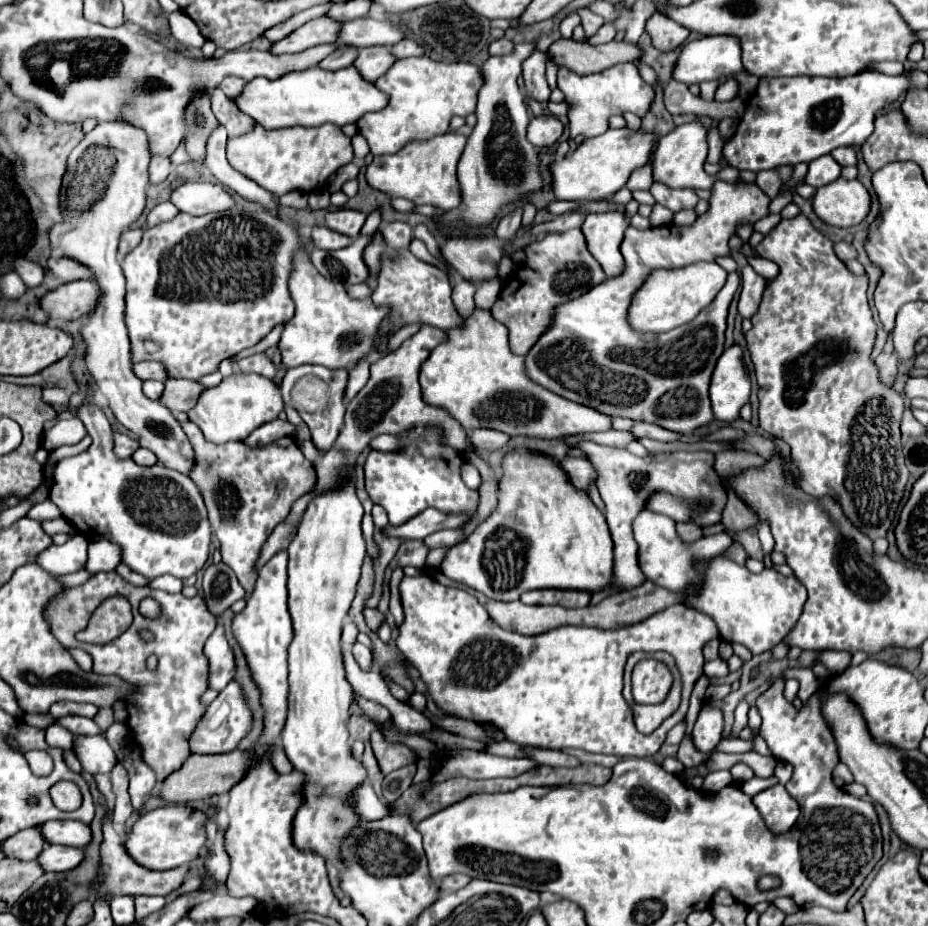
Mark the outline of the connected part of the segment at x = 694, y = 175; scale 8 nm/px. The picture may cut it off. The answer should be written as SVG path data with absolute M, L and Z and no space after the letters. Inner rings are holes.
M700 117L698 123L688 123L676 127L672 133L664 135L654 151L652 159L652 177L654 183L662 183L672 189L710 189L717 179L730 183L740 181L738 169L728 166L725 170L719 172L720 176L711 176L704 171L704 161L708 155L708 143L706 143L706 127L716 125L714 119ZM729 171L729 174L728 174Z

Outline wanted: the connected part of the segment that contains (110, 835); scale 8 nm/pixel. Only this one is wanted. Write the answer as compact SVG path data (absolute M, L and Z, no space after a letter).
M106 815L102 817L102 832L102 865L108 865L108 873L98 875L98 879L100 879L96 883L98 897L104 897L108 901L114 895L162 895L164 897L164 895L176 891L184 883L184 877L188 873L188 865L180 865L180 867L168 869L168 871L152 871L152 869L138 865L128 855L122 835L116 833L116 829L112 827L112 821Z

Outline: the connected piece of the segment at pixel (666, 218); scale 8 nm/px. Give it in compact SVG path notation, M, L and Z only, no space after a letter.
M654 205L654 207L652 207L652 215L650 215L650 223L652 223L654 227L670 225L670 223L672 223L672 217L674 217L672 211L668 211L668 209L662 207L662 205Z

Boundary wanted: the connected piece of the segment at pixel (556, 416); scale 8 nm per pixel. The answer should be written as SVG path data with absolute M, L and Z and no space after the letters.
M476 309L462 325L446 331L446 339L438 347L434 347L430 357L422 363L420 387L424 403L446 409L450 417L464 427L464 431L474 431L478 427L484 427L502 431L510 437L526 435L538 439L558 439L574 433L608 431L612 427L612 417L604 417L602 413L596 413L586 405L572 403L528 379L524 369L524 357L516 357L508 349L508 329L504 329L504 325L500 325L494 317L490 317L490 311L482 309Z

